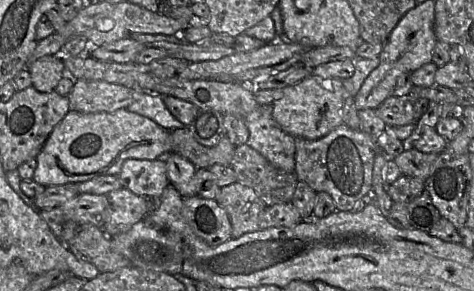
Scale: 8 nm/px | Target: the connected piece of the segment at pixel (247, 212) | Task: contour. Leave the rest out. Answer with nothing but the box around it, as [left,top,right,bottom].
[215,181,266,238]

